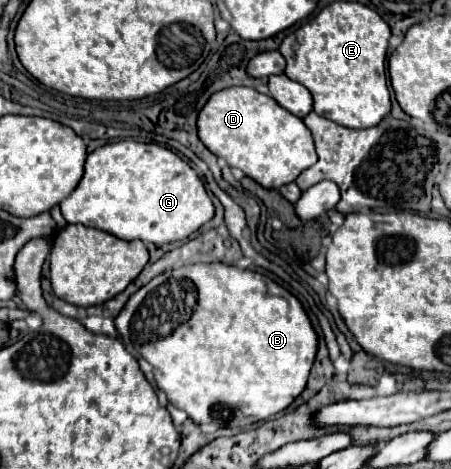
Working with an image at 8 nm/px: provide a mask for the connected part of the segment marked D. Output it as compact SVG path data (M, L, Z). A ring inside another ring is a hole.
M229 87L213 93L205 103L205 107L199 111L197 131L199 139L207 145L207 149L213 155L225 159L229 167L241 169L247 177L251 177L265 189L279 189L281 185L295 181L301 171L305 171L317 161L313 137L311 131L305 127L305 123L287 109L283 109L273 97L263 95L251 87Z

